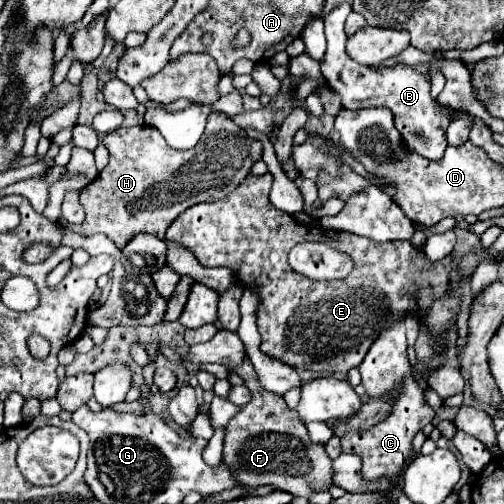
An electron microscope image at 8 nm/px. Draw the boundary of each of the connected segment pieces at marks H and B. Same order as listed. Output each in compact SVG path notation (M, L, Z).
M223 112L209 114L201 140L189 150L175 150L167 146L161 132L153 126L117 128L103 138L103 146L109 150L109 164L85 190L81 190L81 204L87 214L81 228L85 236L93 236L97 232L107 234L117 248L123 248L135 234L141 232L153 232L159 234L159 238L165 238L165 230L183 210L201 202L217 202L231 194L247 178L251 164L261 160L259 156L263 150L259 140L249 138Z
M351 4L337 6L327 18L325 18L325 36L327 36L327 52L325 60L321 64L321 72L329 88L339 94L343 108L347 110L363 110L363 108L389 108L395 118L395 128L401 132L405 144L415 150L417 154L439 160L447 148L445 140L445 128L449 126L449 112L439 110L439 106L431 98L431 82L417 72L413 66L397 62L393 66L385 68L369 68L363 64L357 64L351 60L345 52L347 34L343 30L345 18L351 12Z

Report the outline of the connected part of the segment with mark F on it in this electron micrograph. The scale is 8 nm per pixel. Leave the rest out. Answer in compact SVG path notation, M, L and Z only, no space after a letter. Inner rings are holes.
M249 358L247 362L243 362L243 366L237 366L235 372L251 390L251 402L241 406L241 410L225 426L223 462L231 468L237 486L249 490L269 484L277 490L285 490L293 496L305 498L315 490L327 490L327 486L333 482L331 458L327 456L323 446L309 440L307 428L299 420L297 410L289 408L283 396L267 392L259 386Z

